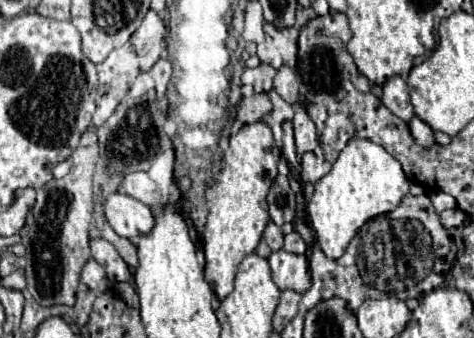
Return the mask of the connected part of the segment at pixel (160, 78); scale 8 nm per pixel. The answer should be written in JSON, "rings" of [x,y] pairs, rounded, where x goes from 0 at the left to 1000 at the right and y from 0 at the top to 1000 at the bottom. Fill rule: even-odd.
{"rings":[[[335,175],[314,216],[319,216],[319,228],[327,234],[331,293],[344,299],[344,293],[348,293],[348,257],[352,257],[352,246],[357,246],[357,234],[361,234],[361,186],[357,186],[352,175]]]}

